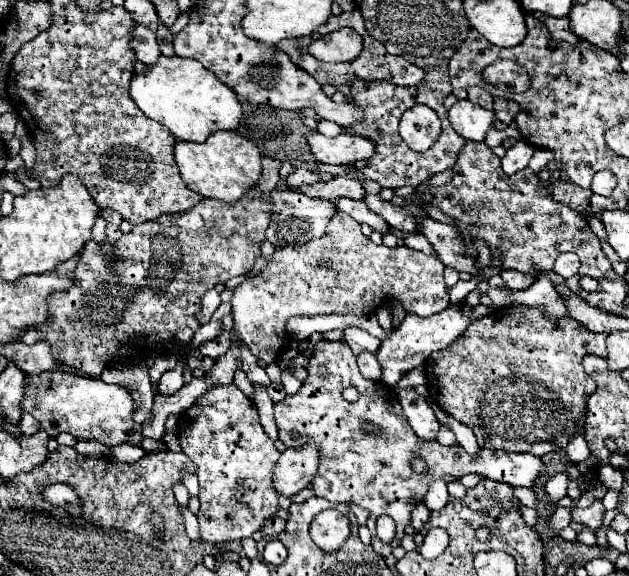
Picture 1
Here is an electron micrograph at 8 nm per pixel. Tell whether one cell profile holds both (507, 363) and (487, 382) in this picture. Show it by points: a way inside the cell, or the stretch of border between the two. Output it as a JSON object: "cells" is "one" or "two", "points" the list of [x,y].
{"cells":"one","points":[[487,368]]}

